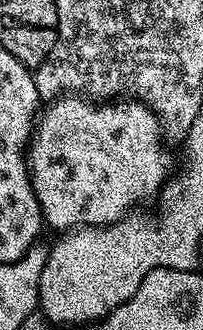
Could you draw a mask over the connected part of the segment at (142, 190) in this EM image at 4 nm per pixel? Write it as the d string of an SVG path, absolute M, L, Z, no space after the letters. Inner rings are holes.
M66 95L58 97L46 109L49 110L46 113L44 110L40 114L33 135L29 139L27 160L29 163L29 178L33 184L35 199L41 208L41 220L48 228L50 225L53 229L59 229L58 231L70 231L82 226L109 226L121 220L126 214L132 214L135 209L133 205L141 205L144 201L151 200L152 197L154 200L160 194L162 185L165 184L171 170L174 168L173 157L165 150L167 145L163 140L163 130L157 115L152 113L145 105L142 105L140 101L136 99L117 99L112 103L98 103L84 95Z

